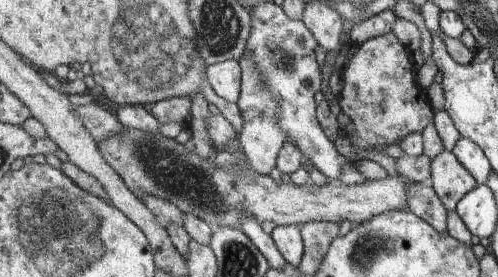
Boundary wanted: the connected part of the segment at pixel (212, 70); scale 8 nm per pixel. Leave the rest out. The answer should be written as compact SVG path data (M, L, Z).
M228 59L209 65L206 68L206 78L220 97L232 103L238 101L241 84L239 61Z

